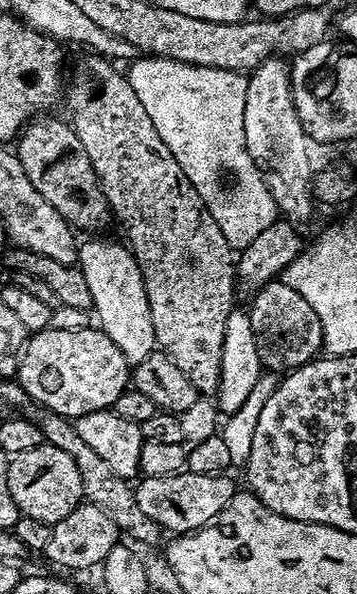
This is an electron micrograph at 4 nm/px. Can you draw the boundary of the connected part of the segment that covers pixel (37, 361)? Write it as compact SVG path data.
M87 327L80 331L56 331L48 328L33 334L27 340L18 363L16 380L28 391L28 395L46 409L59 413L62 417L77 419L85 413L113 406L114 400L128 387L132 369L124 359L120 347L108 339L101 328Z

